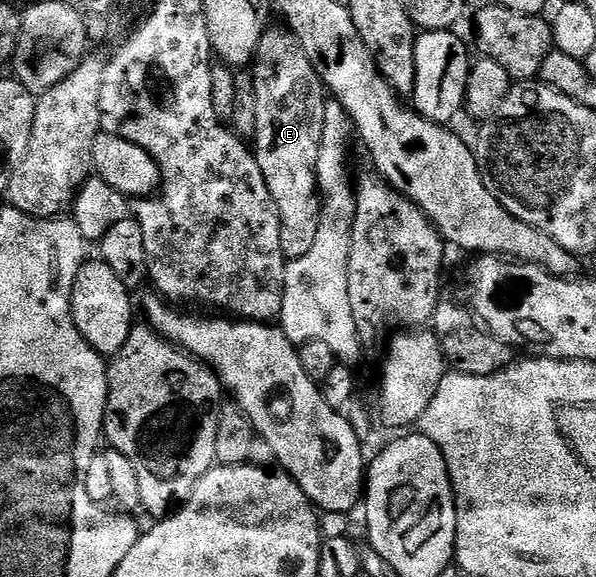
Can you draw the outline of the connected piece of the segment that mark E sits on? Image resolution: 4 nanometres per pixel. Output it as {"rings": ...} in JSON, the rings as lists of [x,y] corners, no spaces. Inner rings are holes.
{"rings":[[[270,26],[263,31],[254,51],[252,75],[256,98],[256,126],[252,137],[252,151],[264,174],[268,194],[272,194],[272,202],[276,202],[276,210],[280,214],[280,250],[287,261],[291,261],[308,254],[308,249],[316,238],[318,215],[322,212],[314,164],[320,154],[324,110],[328,103],[328,96],[312,62],[308,62],[308,54],[304,54],[304,46],[300,46],[293,32],[285,26],[279,28]]]}

